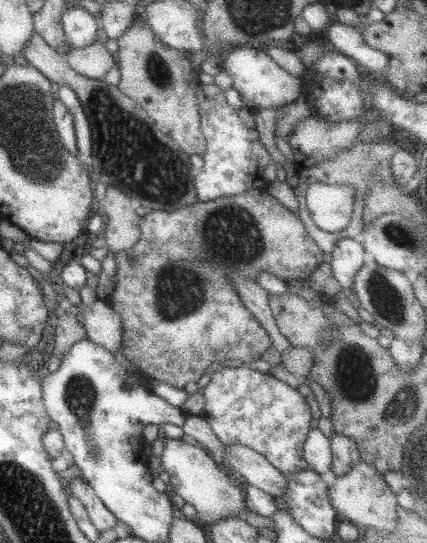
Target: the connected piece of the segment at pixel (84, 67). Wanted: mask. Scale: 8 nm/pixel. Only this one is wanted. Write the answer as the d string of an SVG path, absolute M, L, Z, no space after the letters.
M97 40L82 48L69 48L66 53L70 68L87 79L102 80L116 65L115 56Z

